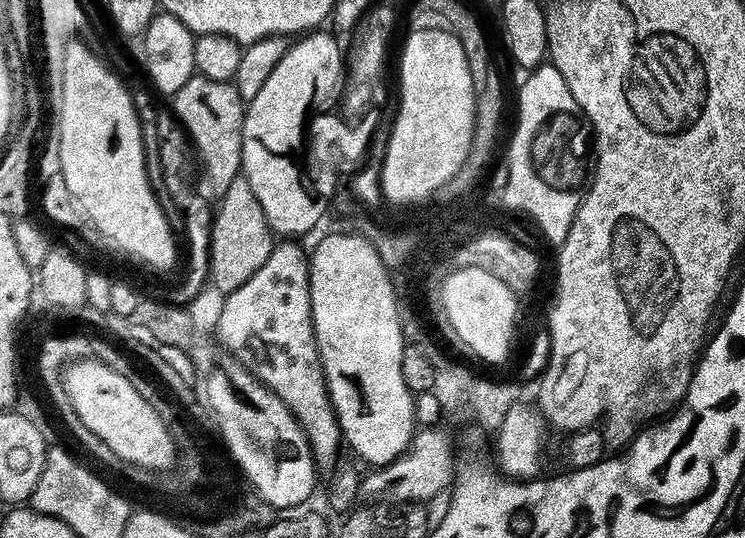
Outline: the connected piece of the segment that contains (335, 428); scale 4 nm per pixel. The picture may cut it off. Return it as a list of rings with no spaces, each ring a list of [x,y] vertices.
[[[292,238],[285,239],[283,242],[276,242],[272,245],[272,252],[269,257],[266,258],[266,262],[262,266],[258,267],[258,270],[254,271],[254,274],[247,278],[246,282],[242,283],[242,286],[238,286],[236,290],[225,295],[223,297],[224,305],[220,308],[220,313],[216,316],[216,336],[220,339],[220,348],[223,351],[229,352],[232,356],[236,356],[238,362],[243,364],[249,373],[257,381],[263,383],[269,390],[273,391],[290,409],[293,416],[296,417],[296,421],[300,423],[301,428],[304,429],[305,436],[308,437],[308,444],[312,448],[313,457],[321,469],[337,467],[336,455],[340,452],[340,446],[342,448],[342,437],[340,433],[339,422],[336,418],[336,412],[332,408],[331,398],[328,393],[328,385],[325,383],[323,362],[320,360],[319,347],[316,344],[315,326],[312,321],[312,291],[310,290],[310,278],[308,277],[308,270],[310,267],[310,256],[307,251],[303,252],[299,248],[297,241]]]

